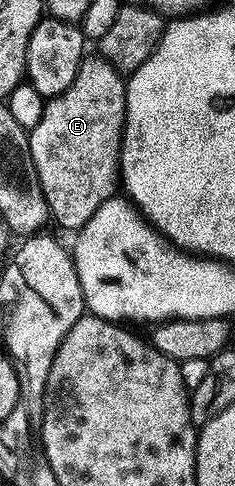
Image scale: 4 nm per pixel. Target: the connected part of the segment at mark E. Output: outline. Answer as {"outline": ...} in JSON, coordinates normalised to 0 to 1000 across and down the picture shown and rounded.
{"outline":[[[374,111],[315,152],[315,169],[264,185],[264,193],[217,200],[162,243],[162,259],[119,272],[128,325],[162,358],[162,374],[204,426],[204,442],[272,469],[336,473],[434,424],[434,416],[481,409],[502,395],[511,346],[511,288],[528,280],[528,237],[545,175],[532,158],[430,111]]]}

